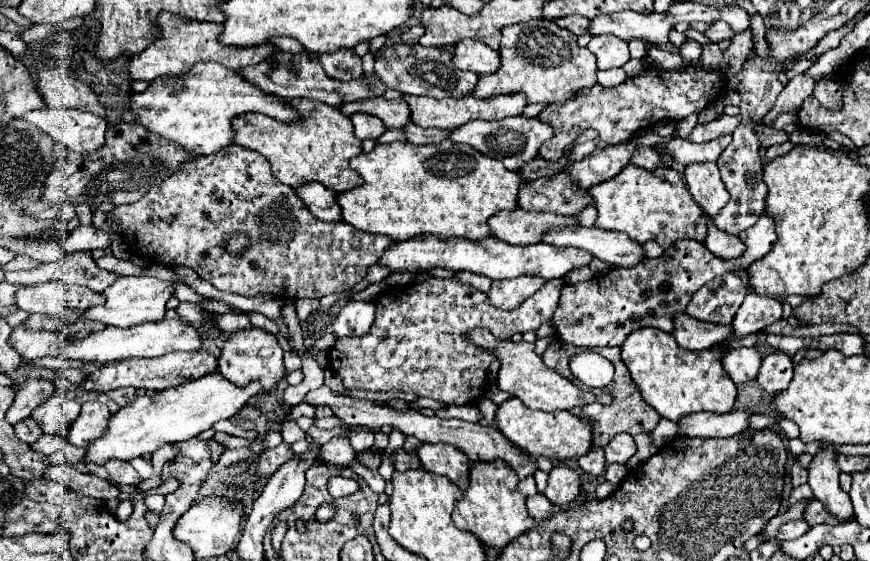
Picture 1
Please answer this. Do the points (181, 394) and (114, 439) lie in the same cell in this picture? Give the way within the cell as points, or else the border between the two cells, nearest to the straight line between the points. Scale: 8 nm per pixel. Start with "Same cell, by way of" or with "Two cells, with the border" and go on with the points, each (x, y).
Same cell, by way of (123, 437)

